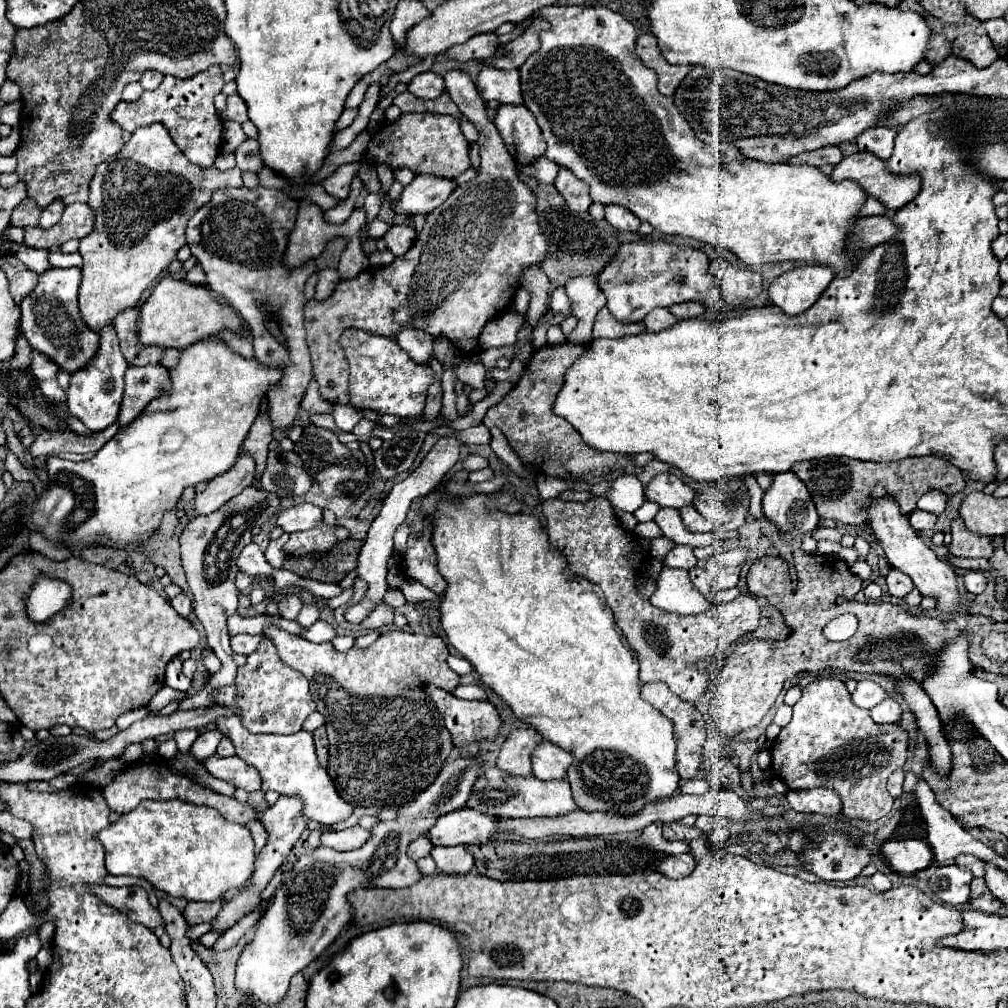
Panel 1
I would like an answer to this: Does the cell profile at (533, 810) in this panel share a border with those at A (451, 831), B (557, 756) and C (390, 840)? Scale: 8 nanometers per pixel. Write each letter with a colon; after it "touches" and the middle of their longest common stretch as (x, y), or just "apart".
A: touches (482, 812)
B: touches (547, 779)
C: touches (471, 790)

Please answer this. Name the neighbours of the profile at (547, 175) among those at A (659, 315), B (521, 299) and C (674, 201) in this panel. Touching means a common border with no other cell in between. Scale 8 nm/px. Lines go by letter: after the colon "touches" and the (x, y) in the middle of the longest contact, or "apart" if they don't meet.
A: apart
B: apart
C: touches (552, 160)

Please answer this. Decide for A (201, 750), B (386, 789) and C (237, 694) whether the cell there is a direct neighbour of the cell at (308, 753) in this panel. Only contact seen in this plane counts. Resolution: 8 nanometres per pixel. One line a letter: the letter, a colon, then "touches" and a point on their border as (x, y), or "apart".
A: touches (219, 730)
B: touches (336, 789)
C: touches (263, 733)

